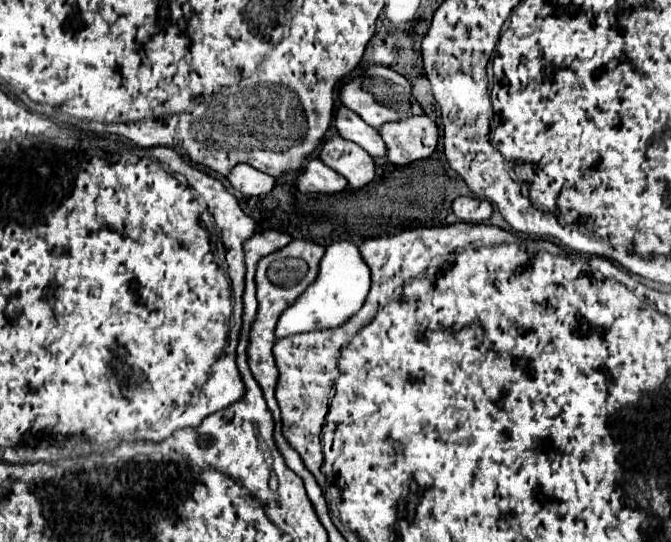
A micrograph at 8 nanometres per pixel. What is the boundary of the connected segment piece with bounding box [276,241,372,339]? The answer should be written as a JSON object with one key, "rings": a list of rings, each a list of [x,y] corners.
{"rings":[[[336,241],[326,247],[326,253],[320,261],[320,273],[318,279],[298,297],[294,305],[290,305],[276,327],[276,337],[288,337],[296,333],[310,333],[310,331],[324,331],[324,329],[336,329],[344,325],[354,313],[360,311],[364,305],[372,279],[370,279],[370,267],[360,255],[360,249],[352,241]]]}

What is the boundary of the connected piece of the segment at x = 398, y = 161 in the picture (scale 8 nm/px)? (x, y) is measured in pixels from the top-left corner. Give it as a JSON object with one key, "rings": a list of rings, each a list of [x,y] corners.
{"rings":[[[428,115],[384,125],[380,133],[382,139],[386,139],[388,159],[394,165],[410,165],[428,159],[438,147],[438,125]]]}

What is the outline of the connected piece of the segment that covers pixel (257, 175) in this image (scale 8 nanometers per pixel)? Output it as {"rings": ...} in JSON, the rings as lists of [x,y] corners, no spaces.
{"rings":[[[238,165],[230,171],[228,181],[234,185],[236,191],[244,195],[258,195],[264,197],[276,187],[276,179],[268,173],[262,173],[250,165]]]}

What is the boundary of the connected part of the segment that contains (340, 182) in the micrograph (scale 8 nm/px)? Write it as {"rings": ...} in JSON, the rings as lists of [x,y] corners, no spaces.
{"rings":[[[310,159],[306,163],[306,169],[302,169],[302,173],[298,175],[296,187],[302,193],[336,195],[348,187],[348,181],[344,177],[338,177],[338,173],[320,159]]]}

